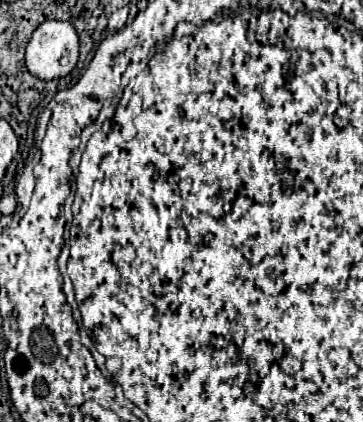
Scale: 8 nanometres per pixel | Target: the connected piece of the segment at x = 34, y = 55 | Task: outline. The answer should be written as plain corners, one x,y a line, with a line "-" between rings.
44,21
30,37
26,47
26,67
34,77
58,79
68,75
78,61
78,35
68,21

